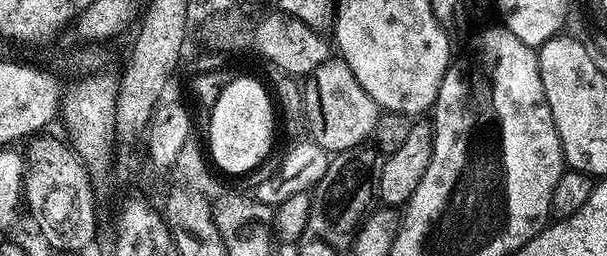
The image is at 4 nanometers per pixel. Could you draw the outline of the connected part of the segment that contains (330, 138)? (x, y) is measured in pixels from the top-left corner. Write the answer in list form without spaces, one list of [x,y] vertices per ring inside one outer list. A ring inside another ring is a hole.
[[[332,58],[317,66],[317,70],[306,77],[301,89],[305,128],[311,131],[308,132],[310,139],[320,144],[328,154],[358,148],[366,141],[363,140],[366,136],[368,139],[374,133],[381,109],[369,94],[365,94],[365,90],[361,90],[361,82],[353,78],[353,70],[349,70],[342,58]]]

